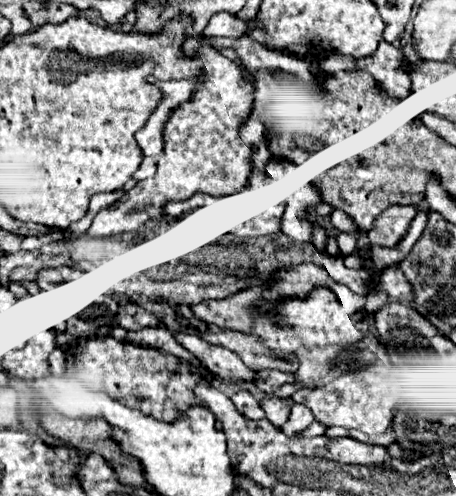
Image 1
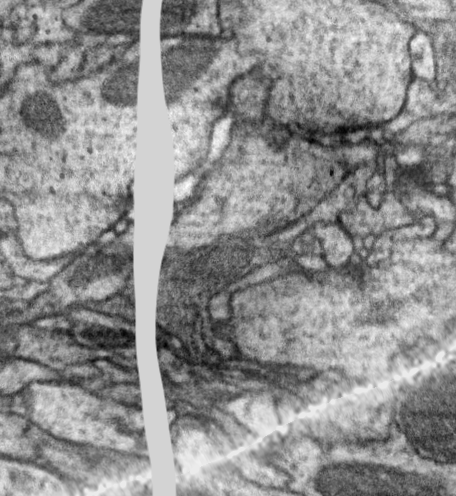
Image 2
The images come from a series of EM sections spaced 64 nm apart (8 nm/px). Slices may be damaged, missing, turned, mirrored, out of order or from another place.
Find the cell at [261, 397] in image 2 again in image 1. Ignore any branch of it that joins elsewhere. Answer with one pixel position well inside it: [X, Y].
[246, 403]

